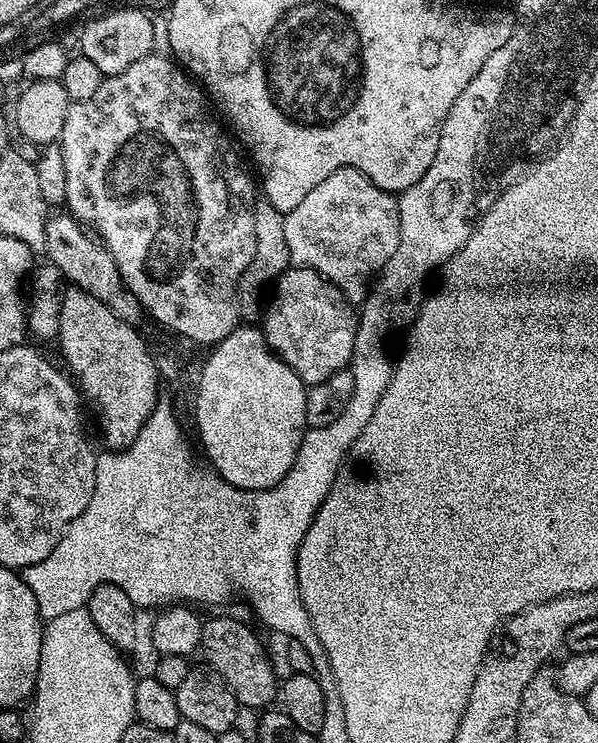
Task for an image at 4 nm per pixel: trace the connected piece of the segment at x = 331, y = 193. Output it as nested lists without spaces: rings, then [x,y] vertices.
[[[339,168],[334,170],[334,174],[330,174],[330,178],[326,178],[326,182],[318,182],[318,186],[314,186],[314,190],[310,190],[310,194],[306,194],[306,198],[302,198],[302,202],[298,202],[298,206],[294,206],[294,210],[284,213],[284,233],[286,234],[286,246],[290,246],[290,258],[295,267],[309,268],[318,274],[322,274],[331,284],[338,286],[338,290],[342,290],[342,294],[347,298],[349,304],[360,306],[368,297],[374,283],[374,277],[384,269],[386,262],[394,254],[394,250],[398,250],[398,242],[400,241],[400,202],[393,193],[374,186],[374,182],[370,182],[370,178],[366,178],[366,174],[362,174],[358,169]]]

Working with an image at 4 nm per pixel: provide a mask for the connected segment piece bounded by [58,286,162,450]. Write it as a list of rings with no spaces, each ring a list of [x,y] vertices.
[[[72,286],[62,298],[58,345],[64,355],[63,367],[70,373],[83,399],[96,407],[100,432],[109,449],[129,448],[150,418],[161,391],[153,349],[144,345],[137,329],[118,318],[98,298]]]

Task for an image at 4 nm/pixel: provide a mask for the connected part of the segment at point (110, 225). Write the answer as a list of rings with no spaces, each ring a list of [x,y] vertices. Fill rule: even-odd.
[[[153,54],[134,62],[134,66],[122,70],[122,74],[106,76],[92,97],[71,101],[66,110],[66,126],[62,126],[62,134],[58,141],[66,161],[67,211],[104,241],[118,266],[118,274],[134,294],[134,298],[138,298],[140,307],[149,317],[153,316],[158,323],[165,324],[170,331],[177,332],[188,340],[208,344],[207,346],[222,342],[222,338],[230,335],[235,328],[241,327],[238,290],[242,274],[254,258],[252,206],[258,199],[258,184],[253,173],[251,171],[248,173],[244,169],[244,164],[240,161],[235,146],[232,145],[233,137],[231,135],[228,137],[224,133],[223,123],[220,125],[218,121],[212,120],[211,111],[213,112],[213,109],[210,107],[209,97],[202,91],[201,85],[175,59]]]

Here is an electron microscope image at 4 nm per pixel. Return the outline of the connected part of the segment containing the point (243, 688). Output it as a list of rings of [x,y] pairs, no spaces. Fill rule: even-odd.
[[[216,616],[213,620],[210,620],[210,618],[205,619],[199,651],[204,652],[205,658],[208,659],[205,660],[207,667],[213,668],[226,682],[226,686],[230,686],[230,690],[236,695],[237,704],[245,709],[260,708],[259,710],[264,710],[277,703],[278,676],[276,680],[276,672],[272,669],[267,654],[264,653],[263,642],[242,621],[235,620],[232,616]]]

